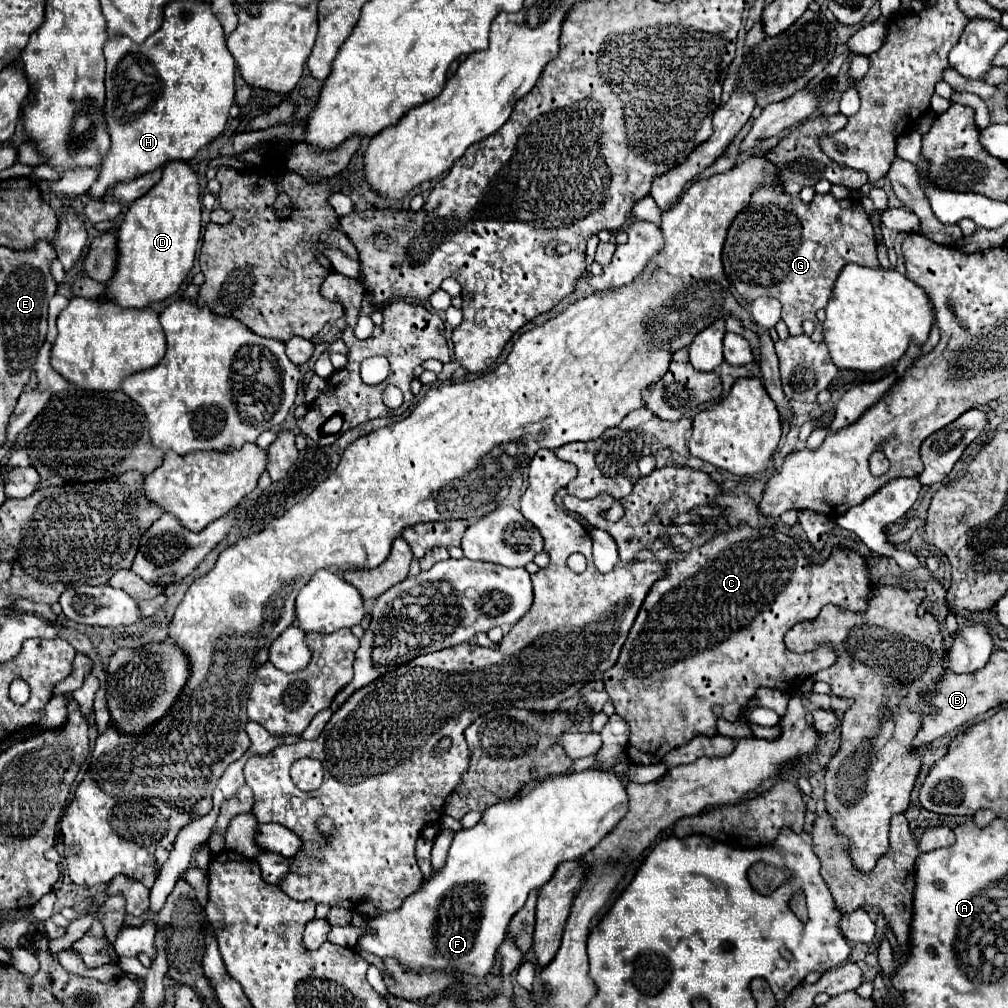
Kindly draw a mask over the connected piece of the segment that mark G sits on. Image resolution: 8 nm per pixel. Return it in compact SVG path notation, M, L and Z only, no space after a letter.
M772 188L754 190L750 204L732 220L722 262L724 272L748 302L758 296L780 300L782 320L792 336L804 334L804 320L814 322L816 328L810 334L814 342L824 338L816 312L826 308L840 270L850 262L880 268L874 228L860 202L848 198L836 200L832 194L816 194L810 204L804 204L800 196Z

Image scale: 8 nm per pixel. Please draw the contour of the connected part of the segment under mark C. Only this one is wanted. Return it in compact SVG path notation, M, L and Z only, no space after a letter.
M740 526L740 528L732 528L724 534L716 534L710 542L706 542L700 548L692 548L686 554L686 560L680 562L668 562L668 576L658 580L658 584L654 584L640 608L640 614L630 630L630 638L626 640L626 644L622 646L622 652L616 660L616 664L604 674L604 688L610 694L610 700L616 708L616 714L622 716L628 724L630 724L630 742L628 742L628 758L632 764L658 764L662 762L664 754L668 754L672 748L680 748L682 744L688 744L694 736L716 736L718 728L716 728L716 716L712 712L714 704L726 704L726 720L728 722L736 722L738 716L742 714L742 710L748 706L748 702L754 698L758 688L778 688L786 694L796 694L800 690L800 686L804 684L806 678L814 676L816 672L832 666L836 662L836 654L832 648L828 646L820 646L814 652L806 652L806 654L796 654L790 652L784 646L784 636L786 632L796 624L796 622L810 622L816 620L818 612L822 610L824 604L836 604L844 610L852 610L852 612L864 612L868 608L868 594L870 594L870 576L868 576L868 568L864 564L864 560L852 552L852 550L842 550L842 548L834 548L832 556L820 564L814 566L810 564L802 550L796 546L796 542L792 538L788 538L786 534L778 532L776 528L750 528L750 526Z

